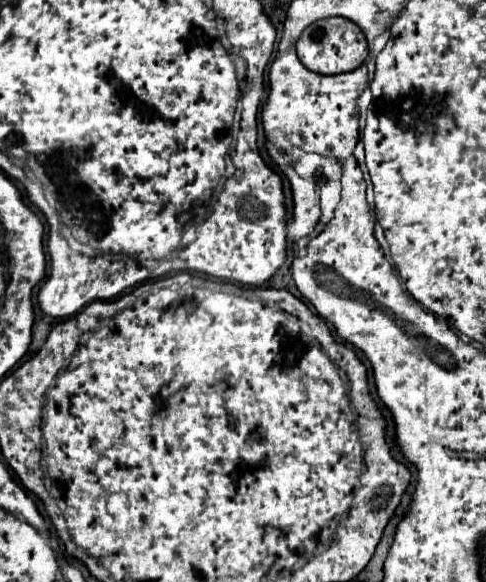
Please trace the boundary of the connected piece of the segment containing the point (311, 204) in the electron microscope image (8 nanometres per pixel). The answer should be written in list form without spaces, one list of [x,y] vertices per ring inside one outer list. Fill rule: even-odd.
[[[267,144],[267,152],[275,166],[289,178],[291,194],[293,194],[293,222],[289,226],[289,236],[299,240],[315,230],[315,222],[319,222],[319,190],[317,184],[311,180],[303,180],[289,168],[289,158],[281,154],[277,148]]]

